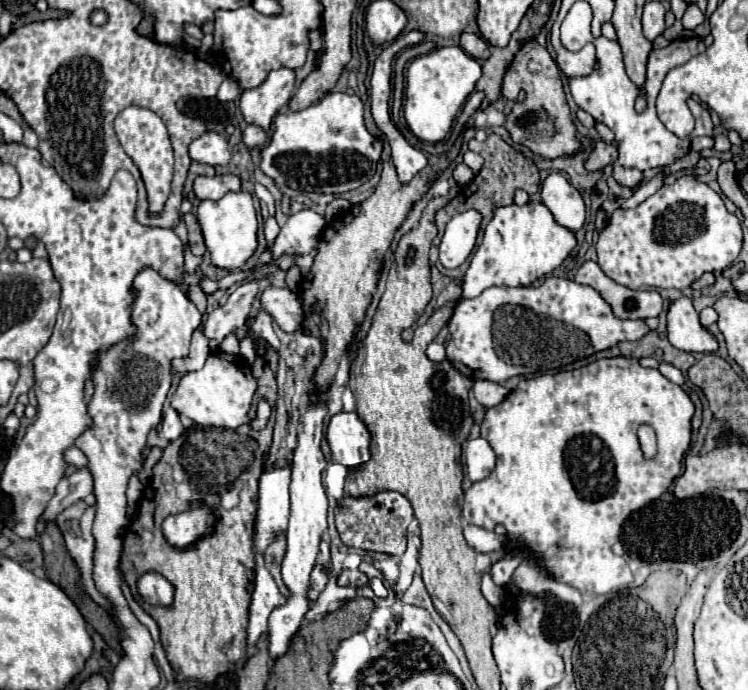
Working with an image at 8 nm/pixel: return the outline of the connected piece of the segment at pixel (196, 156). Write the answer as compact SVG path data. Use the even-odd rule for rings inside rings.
M207 131L205 135L201 135L199 139L195 139L189 145L189 157L197 163L205 163L205 165L227 165L231 159L229 153L229 143L225 141L223 135Z

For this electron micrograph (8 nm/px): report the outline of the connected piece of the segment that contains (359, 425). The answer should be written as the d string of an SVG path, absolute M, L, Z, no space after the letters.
M337 413L331 417L327 429L327 443L333 453L333 461L355 469L369 461L371 435L357 413Z

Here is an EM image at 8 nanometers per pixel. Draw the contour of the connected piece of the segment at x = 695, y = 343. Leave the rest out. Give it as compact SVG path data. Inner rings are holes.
M679 297L671 303L667 311L667 337L669 343L681 351L717 351L717 341L707 329L701 327L691 297Z

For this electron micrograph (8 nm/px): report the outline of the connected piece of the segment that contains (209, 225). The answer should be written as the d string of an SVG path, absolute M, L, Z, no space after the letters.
M247 191L227 193L219 201L201 201L197 209L197 219L203 229L207 251L211 253L211 263L219 269L235 271L241 269L257 251L257 213L253 207L253 197Z

